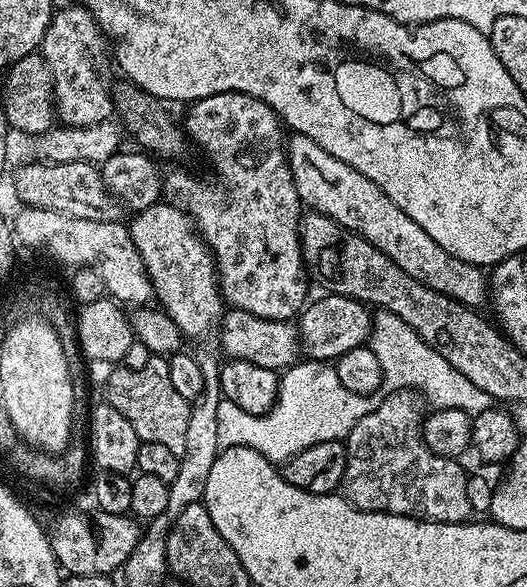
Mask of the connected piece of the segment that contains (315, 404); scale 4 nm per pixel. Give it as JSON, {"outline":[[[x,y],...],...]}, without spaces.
{"outline":[[[304,369],[304,373],[308,373],[308,377],[300,381],[300,389],[288,389],[288,381],[280,377],[278,399],[269,413],[250,415],[242,411],[242,407],[221,400],[216,412],[220,448],[250,447],[273,463],[283,463],[306,451],[306,447],[347,438],[350,430],[378,404],[375,396],[363,397],[346,391],[337,374],[320,381],[320,377],[316,377],[320,369]]]}

